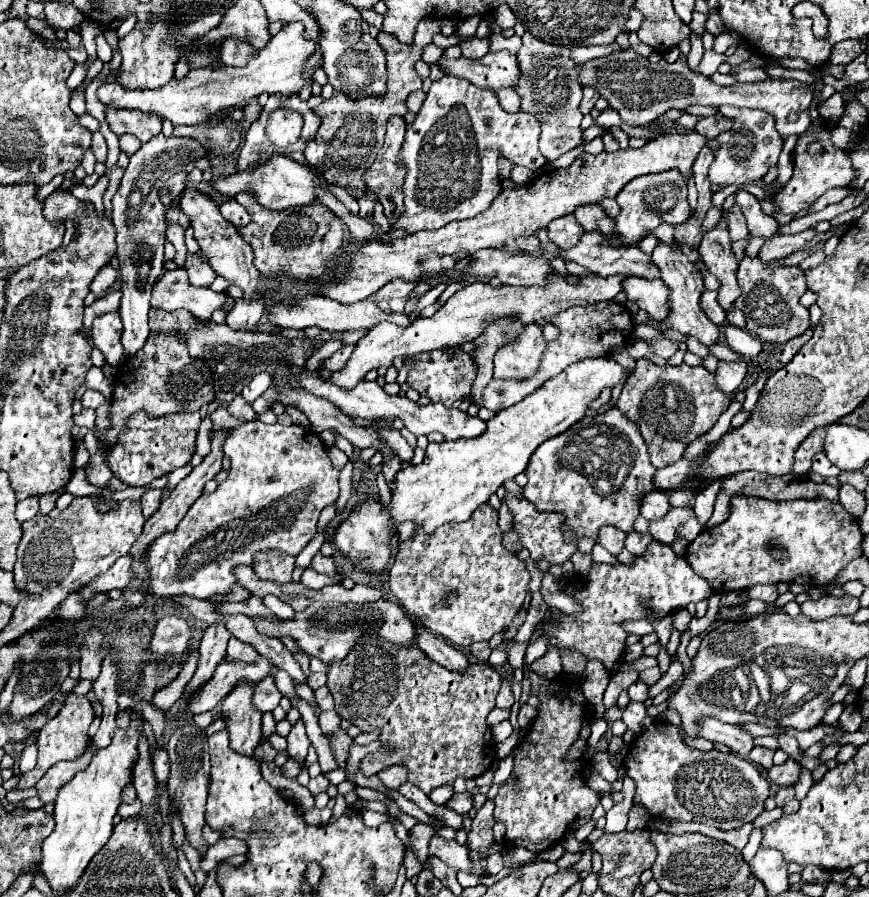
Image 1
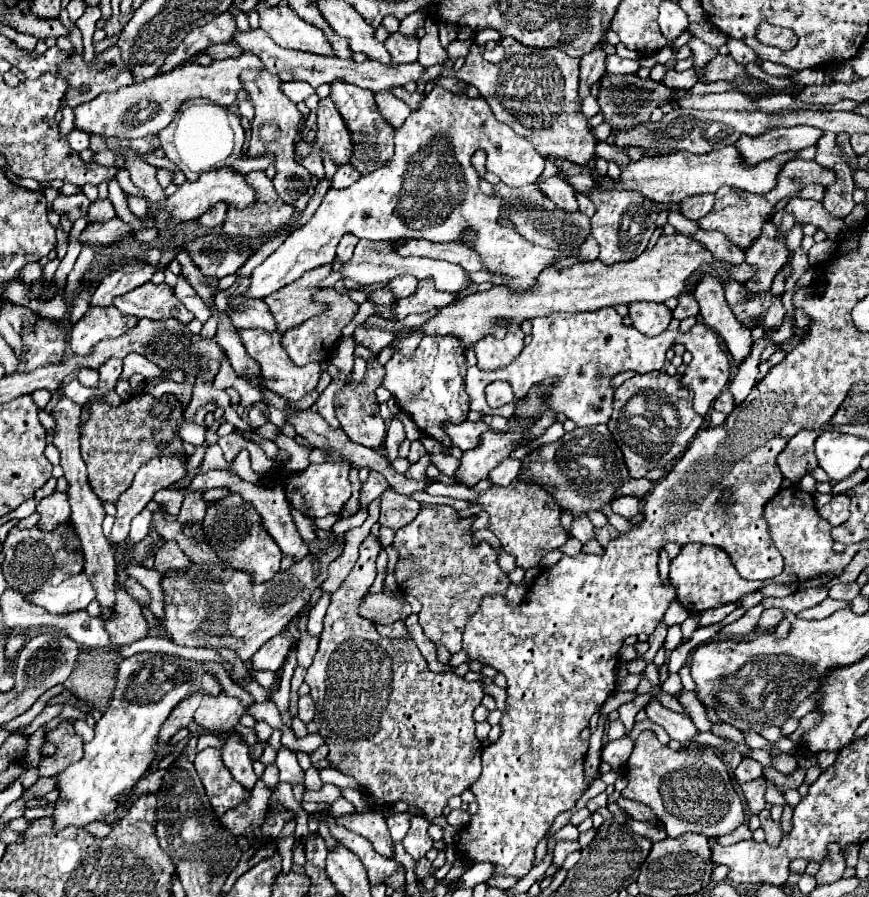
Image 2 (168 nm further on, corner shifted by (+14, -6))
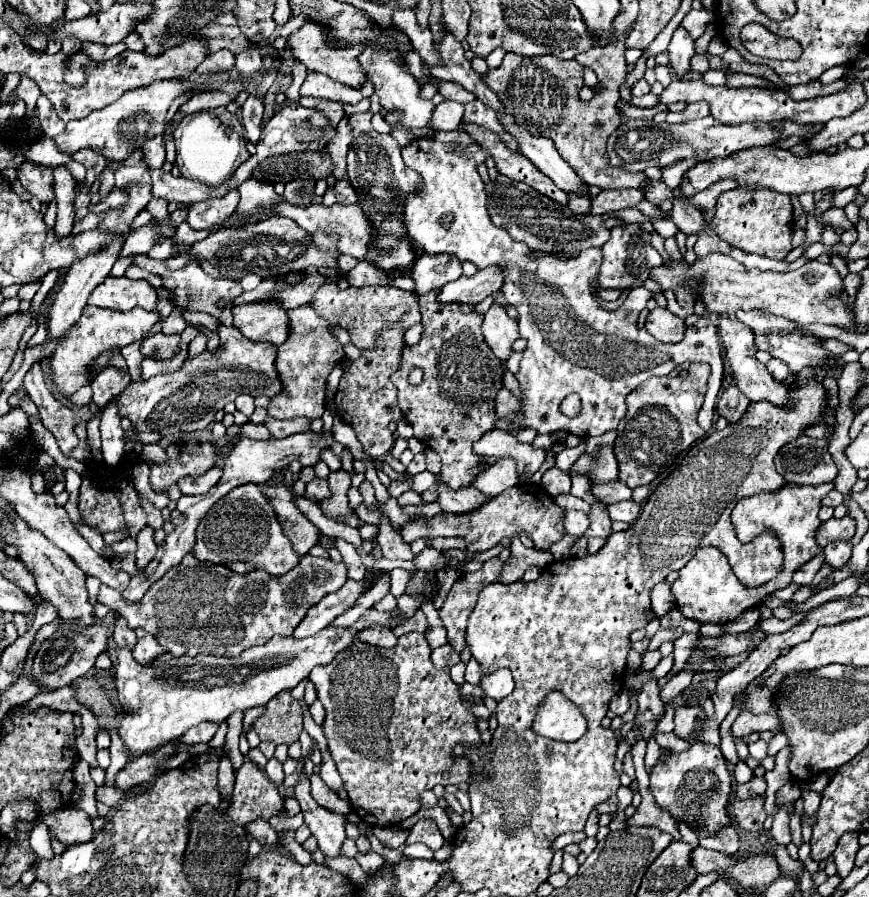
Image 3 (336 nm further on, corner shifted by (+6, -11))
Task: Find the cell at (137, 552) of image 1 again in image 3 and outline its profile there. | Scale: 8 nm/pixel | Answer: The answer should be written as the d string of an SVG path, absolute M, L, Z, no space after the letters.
M140 627L135 629L135 632L138 641L136 647L132 649L132 655L134 655L134 659L136 659L138 663L148 665L148 663L152 663L152 659L156 659L158 655L164 653L164 647L154 639L154 635L146 633L146 631Z

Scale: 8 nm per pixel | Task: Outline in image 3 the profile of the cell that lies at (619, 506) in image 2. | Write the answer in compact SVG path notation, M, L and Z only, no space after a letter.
M624 501L624 503L614 503L608 507L610 519L612 521L626 521L626 523L634 523L640 515L640 503L636 501Z

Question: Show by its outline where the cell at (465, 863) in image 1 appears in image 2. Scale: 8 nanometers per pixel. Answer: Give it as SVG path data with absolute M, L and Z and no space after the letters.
M412 816L410 818L410 830L408 834L404 836L402 844L404 844L404 850L414 858L422 858L426 856L426 852L432 848L432 838L428 834L428 826L430 822L426 818L420 818L420 816Z

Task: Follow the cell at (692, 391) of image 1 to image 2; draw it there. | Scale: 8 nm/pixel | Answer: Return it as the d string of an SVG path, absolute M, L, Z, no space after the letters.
M662 370L636 374L616 388L614 394L614 414L608 422L614 442L624 454L630 478L642 478L652 468L664 468L674 458L678 458L696 432L700 430L704 418L692 408L692 392L680 386L680 374L668 376Z

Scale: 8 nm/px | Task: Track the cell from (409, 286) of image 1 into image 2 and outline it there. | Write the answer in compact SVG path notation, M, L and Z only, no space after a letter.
M398 276L394 278L388 288L398 296L398 298L404 298L404 296L410 296L418 286L418 280L412 278L412 276Z

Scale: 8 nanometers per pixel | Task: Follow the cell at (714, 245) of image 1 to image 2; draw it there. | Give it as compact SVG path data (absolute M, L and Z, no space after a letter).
M702 278L694 290L694 298L700 306L702 322L722 336L728 352L734 358L734 364L742 364L748 358L754 340L750 330L736 320L732 308L728 306L722 282L716 278Z

